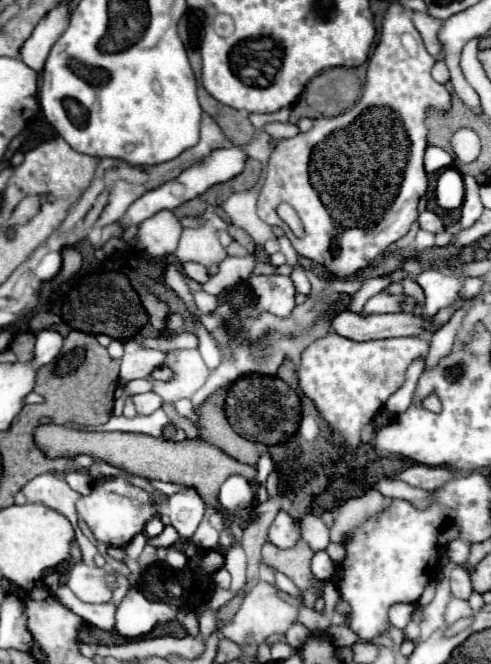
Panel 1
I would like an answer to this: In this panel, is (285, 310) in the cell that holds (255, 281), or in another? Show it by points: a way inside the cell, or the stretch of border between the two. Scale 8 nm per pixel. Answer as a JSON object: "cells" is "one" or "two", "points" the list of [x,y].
{"cells":"one","points":[[271,299]]}

